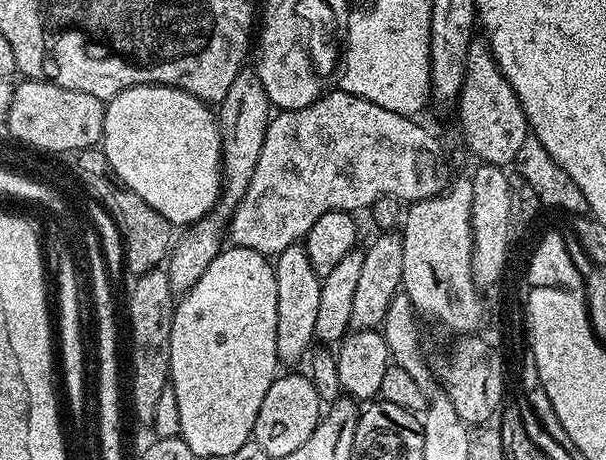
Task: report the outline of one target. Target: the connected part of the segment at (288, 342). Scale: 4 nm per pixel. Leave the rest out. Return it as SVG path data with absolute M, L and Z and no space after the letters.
M302 243L289 245L284 252L277 254L273 267L276 275L276 355L283 366L290 367L293 361L302 356L305 358L315 344L322 282Z

